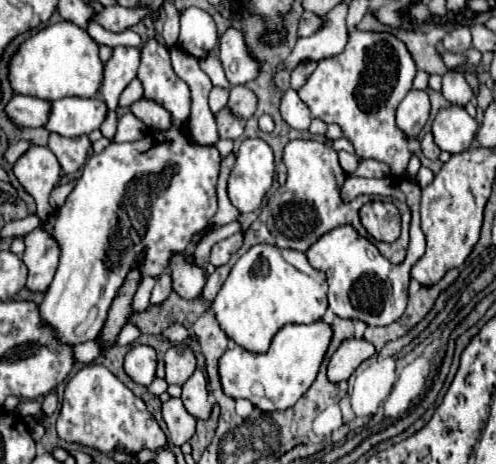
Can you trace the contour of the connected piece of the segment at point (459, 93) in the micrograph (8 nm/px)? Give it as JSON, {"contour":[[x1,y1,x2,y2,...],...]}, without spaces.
{"contour":[[449,70,443,74,443,88,441,88,443,96,457,106,465,106,471,98,473,98,473,90,467,84,467,80,463,78,463,74]]}

